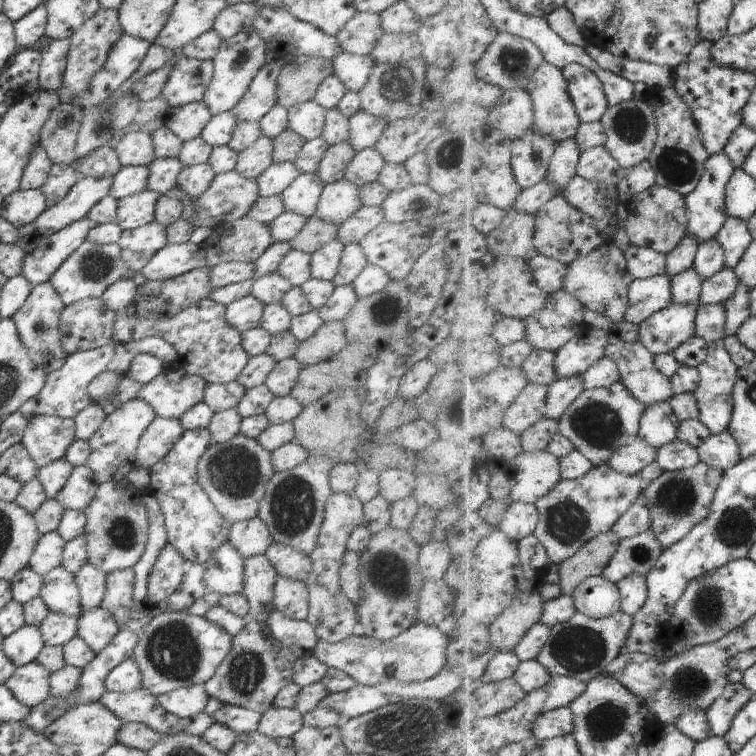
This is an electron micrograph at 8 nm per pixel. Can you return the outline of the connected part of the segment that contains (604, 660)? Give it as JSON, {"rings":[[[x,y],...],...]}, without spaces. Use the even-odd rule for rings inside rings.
{"rings":[[[623,610],[602,619],[578,611],[572,620],[552,629],[551,640],[538,659],[554,677],[578,678],[589,684],[594,678],[600,677],[602,672],[606,672],[612,662],[623,654],[624,644],[628,642],[634,627],[635,616]]]}

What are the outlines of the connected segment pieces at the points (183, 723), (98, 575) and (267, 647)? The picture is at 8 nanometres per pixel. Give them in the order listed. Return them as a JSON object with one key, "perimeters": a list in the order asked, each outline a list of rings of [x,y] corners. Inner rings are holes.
{"perimeters":[[[[144,687],[139,688],[138,690],[133,690],[132,692],[124,692],[124,694],[106,691],[104,694],[102,694],[100,702],[124,724],[142,723],[148,725],[149,728],[156,730],[156,732],[162,735],[179,735],[180,733],[185,733],[188,735],[201,737],[204,732],[206,732],[206,730],[208,730],[208,728],[214,724],[212,716],[206,714],[205,712],[202,712],[202,714],[194,717],[182,718],[166,712],[166,710],[160,706],[158,697]]],[[[87,562],[74,576],[79,590],[82,613],[100,607],[106,592],[107,574]]],[[[247,618],[244,630],[233,636],[228,656],[216,668],[216,674],[203,686],[222,705],[238,705],[264,714],[273,706],[276,694],[293,682],[294,652],[280,644],[264,623]]]]}

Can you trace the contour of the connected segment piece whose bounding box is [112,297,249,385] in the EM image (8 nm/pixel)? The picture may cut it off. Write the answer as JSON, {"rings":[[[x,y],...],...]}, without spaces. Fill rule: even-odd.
{"rings":[[[210,297],[186,308],[172,317],[161,319],[144,318],[144,316],[126,316],[124,312],[116,313],[113,326],[112,342],[124,343],[145,339],[146,337],[164,338],[176,348],[181,369],[188,374],[198,375],[207,385],[228,384],[240,376],[249,356],[242,348],[241,332],[232,328],[225,317],[225,306]]]}

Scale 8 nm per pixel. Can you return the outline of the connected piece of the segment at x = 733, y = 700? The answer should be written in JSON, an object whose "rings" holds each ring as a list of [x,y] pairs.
{"rings":[[[732,682],[724,696],[708,710],[712,735],[726,737],[732,728],[734,719],[742,712],[742,709],[752,700],[754,692],[742,683]]]}

